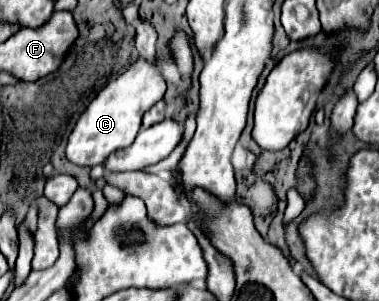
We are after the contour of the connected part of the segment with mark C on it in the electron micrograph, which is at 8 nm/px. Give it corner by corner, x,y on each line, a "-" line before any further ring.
159,56
159,62
143,62
141,58
127,70
123,72
117,80
109,82
93,100
91,104
83,110
79,120
75,122
67,146
65,146
65,156
69,162
77,166
97,166
107,160
107,156
119,148
127,148
139,128
141,128
141,118
143,114
157,104
163,94
165,94
165,80
161,76
161,62
163,58

